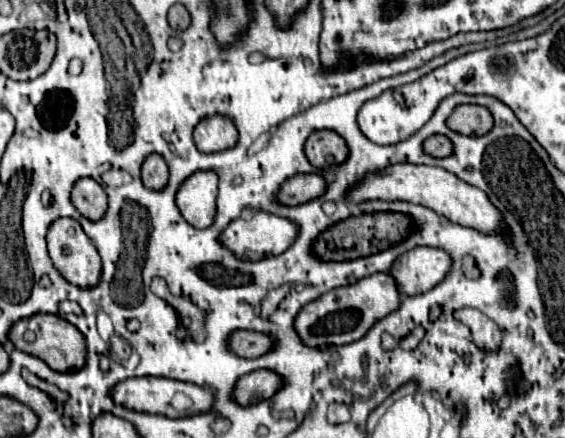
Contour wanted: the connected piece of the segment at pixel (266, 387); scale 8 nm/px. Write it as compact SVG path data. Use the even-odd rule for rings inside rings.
M255 370L239 378L233 396L241 406L251 406L271 398L279 388L281 388L279 374L275 374L273 370Z

